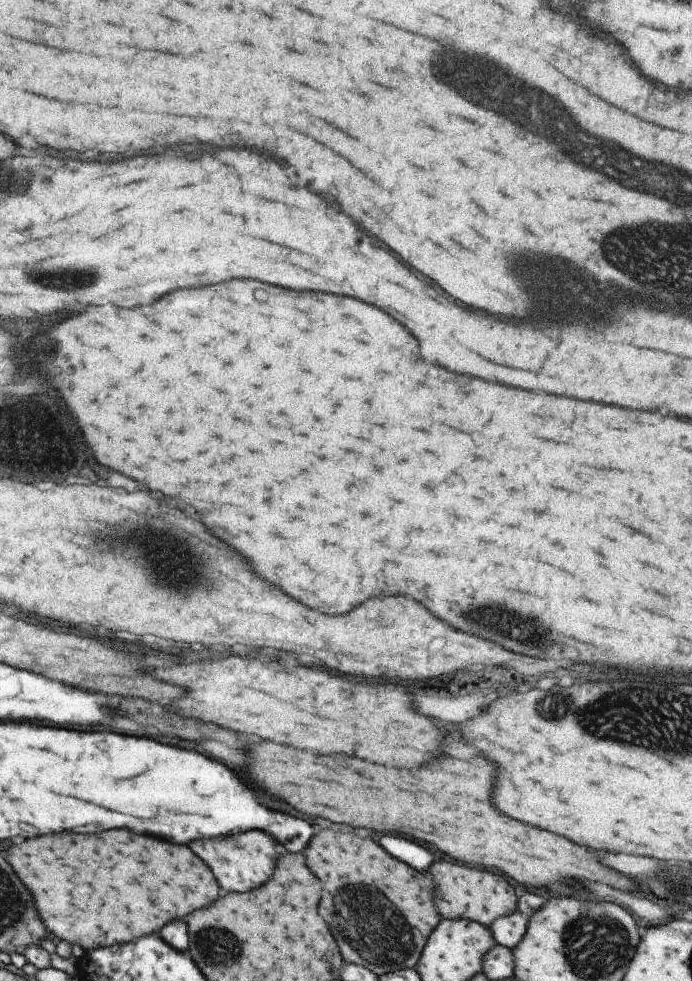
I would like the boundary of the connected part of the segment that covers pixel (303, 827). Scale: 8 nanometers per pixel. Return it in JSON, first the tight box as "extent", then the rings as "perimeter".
{"extent":[261,812,313,852],"perimeter":[[[273,812],[273,822],[261,824],[261,830],[273,834],[273,838],[289,852],[301,852],[313,834],[307,822],[279,812]]]}

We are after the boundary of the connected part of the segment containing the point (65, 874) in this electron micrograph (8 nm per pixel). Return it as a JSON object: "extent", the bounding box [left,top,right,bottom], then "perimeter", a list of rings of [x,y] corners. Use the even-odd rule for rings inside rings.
{"extent":[7,830,225,950],"perimeter":[[[107,830],[99,834],[87,834],[87,838],[81,834],[31,838],[13,844],[7,854],[7,862],[31,892],[45,928],[57,938],[77,944],[83,950],[125,944],[147,934],[157,934],[157,930],[163,928],[169,918],[179,914],[185,918],[189,912],[209,906],[213,900],[225,896],[209,868],[187,846],[169,844],[127,830]]]}

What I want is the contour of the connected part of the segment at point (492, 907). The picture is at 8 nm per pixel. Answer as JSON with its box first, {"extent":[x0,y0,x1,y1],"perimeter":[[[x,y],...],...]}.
{"extent":[431,860,517,927],"perimeter":[[[439,860],[439,862],[433,862],[431,876],[437,886],[435,896],[443,896],[441,900],[435,898],[435,906],[437,906],[437,912],[441,912],[445,919],[465,918],[465,920],[477,921],[477,924],[481,926],[489,927],[495,918],[513,914],[516,910],[517,896],[511,884],[499,874],[491,874],[481,868],[471,868],[471,866]]]}

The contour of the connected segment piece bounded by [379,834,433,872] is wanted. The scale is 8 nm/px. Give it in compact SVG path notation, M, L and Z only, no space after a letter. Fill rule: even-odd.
M385 834L379 838L379 846L383 846L383 850L387 850L387 854L395 856L397 860L411 866L417 872L425 872L433 862L433 854L429 850L425 850L421 844L417 844L409 838L403 838L403 836Z

